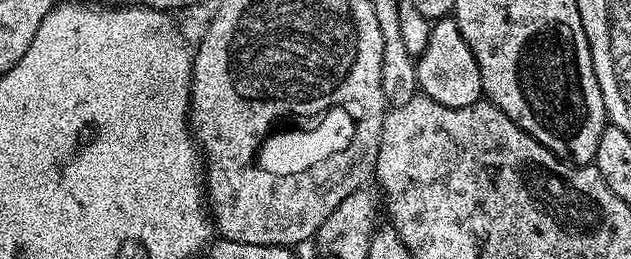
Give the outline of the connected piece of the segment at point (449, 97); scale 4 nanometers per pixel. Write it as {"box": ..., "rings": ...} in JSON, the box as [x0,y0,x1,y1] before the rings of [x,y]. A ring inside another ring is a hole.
{"box":[416,17,481,108],"rings":[[[445,17],[433,24],[429,44],[416,61],[416,81],[421,94],[447,108],[465,108],[466,105],[481,100],[481,70],[478,69],[477,59],[462,37],[455,18]]]}

